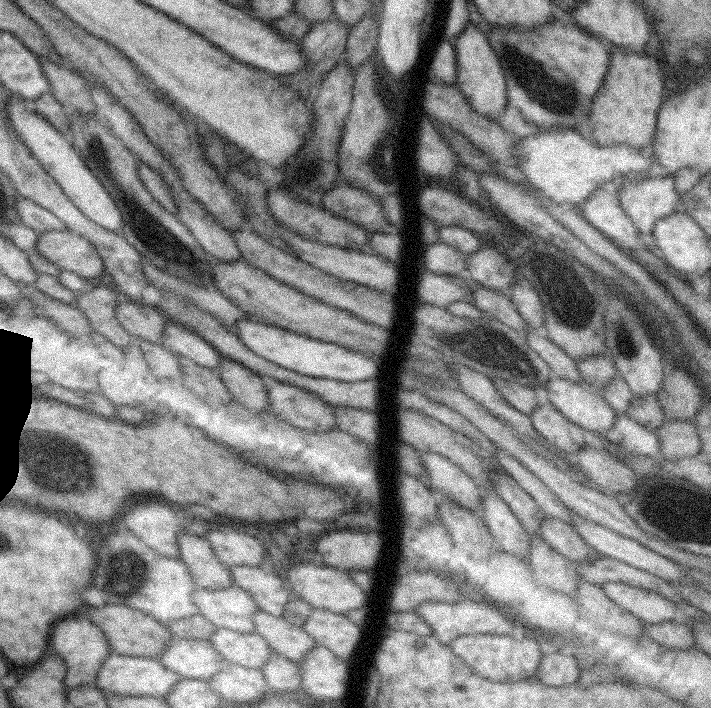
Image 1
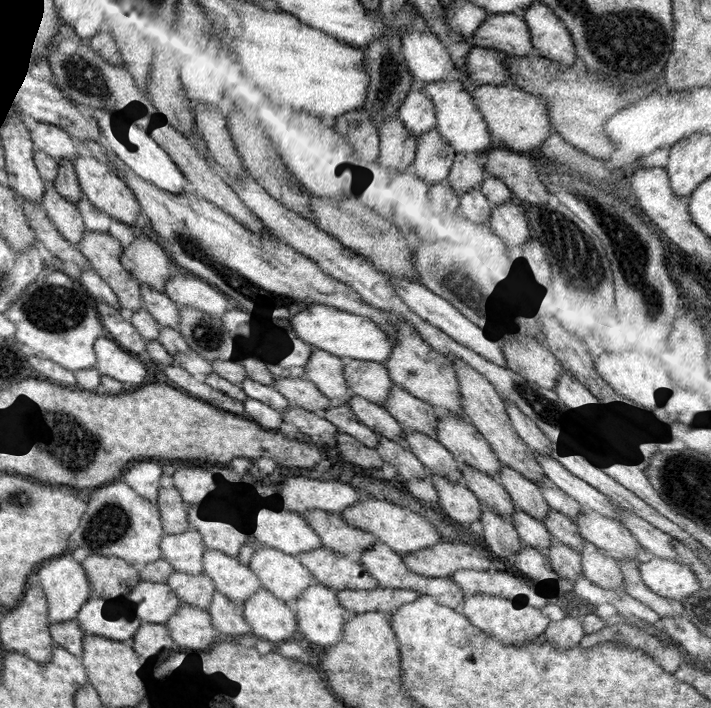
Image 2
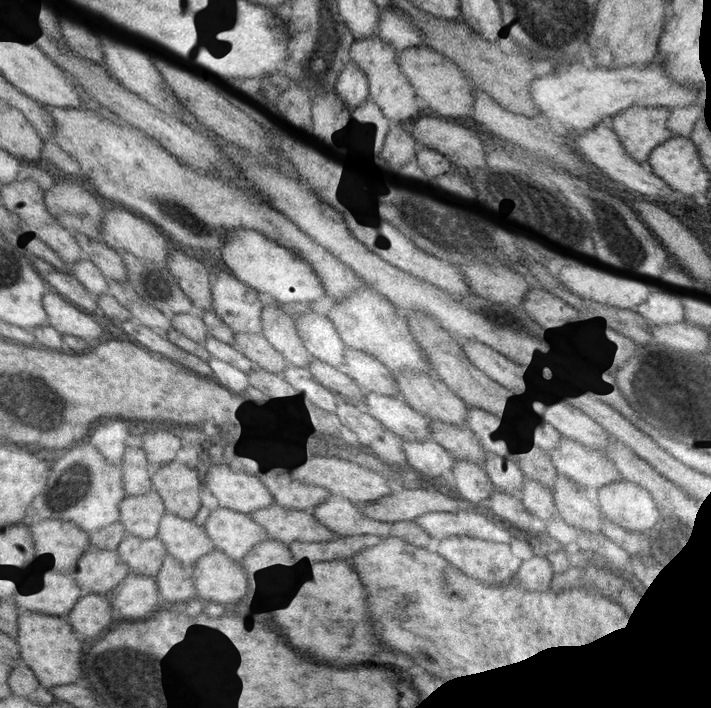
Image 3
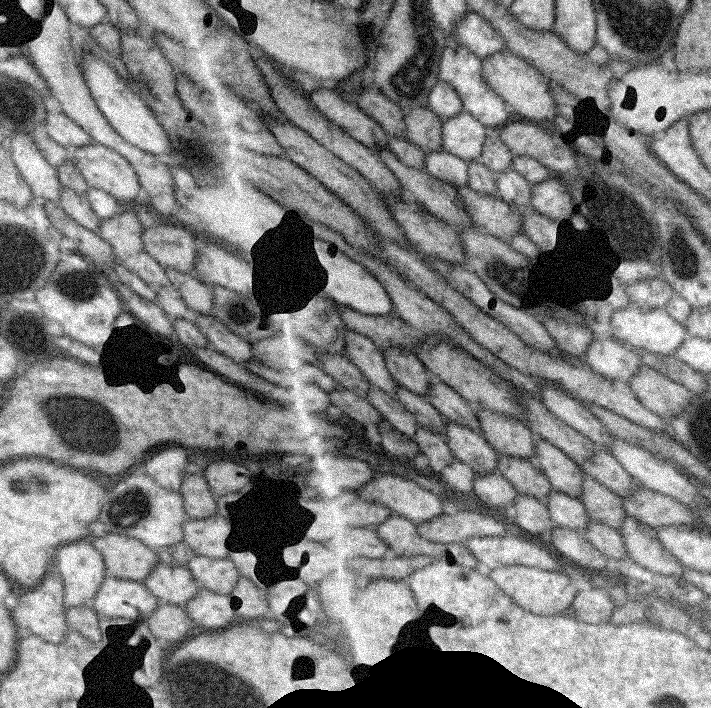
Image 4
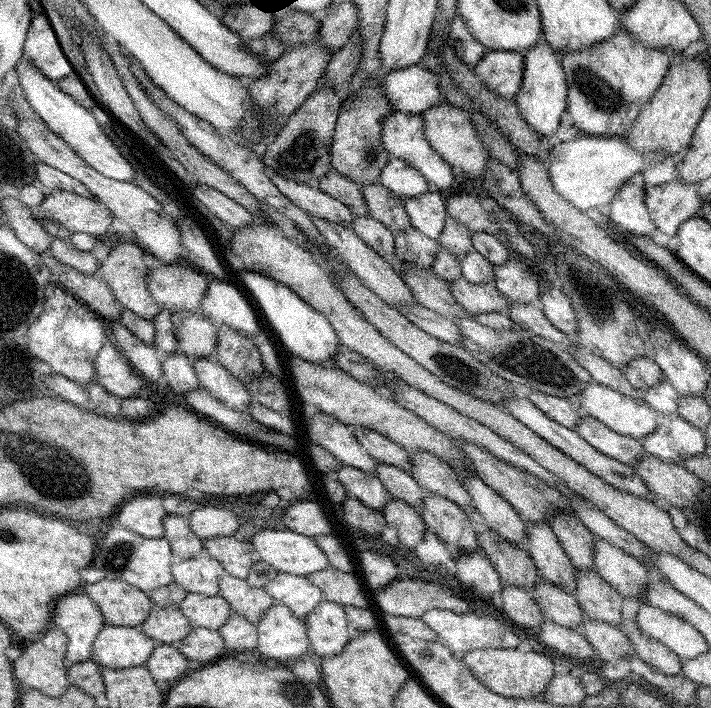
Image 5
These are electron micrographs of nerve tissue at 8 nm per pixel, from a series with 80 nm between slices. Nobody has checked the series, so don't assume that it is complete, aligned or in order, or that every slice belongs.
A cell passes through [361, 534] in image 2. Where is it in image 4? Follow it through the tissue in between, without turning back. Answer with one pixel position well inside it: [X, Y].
[353, 511]

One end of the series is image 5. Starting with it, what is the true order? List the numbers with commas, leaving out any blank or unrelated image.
5, 1, 4, 3, 2

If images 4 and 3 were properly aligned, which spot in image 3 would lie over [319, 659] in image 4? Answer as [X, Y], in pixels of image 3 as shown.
[241, 638]

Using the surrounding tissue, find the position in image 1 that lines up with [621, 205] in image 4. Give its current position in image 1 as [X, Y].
[562, 271]

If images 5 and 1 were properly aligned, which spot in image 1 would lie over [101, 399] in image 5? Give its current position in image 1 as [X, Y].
[99, 404]

